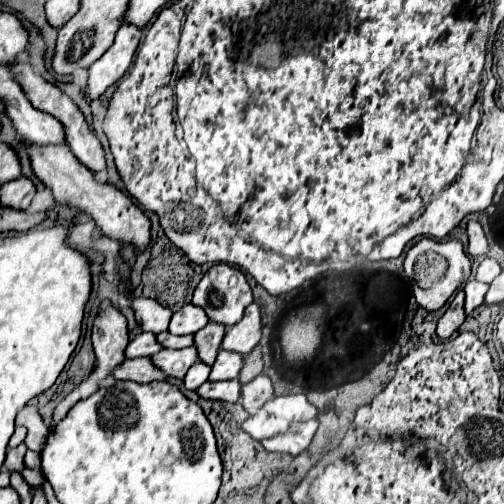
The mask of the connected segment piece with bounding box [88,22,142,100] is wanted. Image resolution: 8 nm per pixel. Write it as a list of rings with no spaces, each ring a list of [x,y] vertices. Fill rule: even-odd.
[[[122,24],[112,48],[88,68],[88,98],[94,100],[106,92],[116,80],[120,80],[134,62],[142,28],[134,24]]]

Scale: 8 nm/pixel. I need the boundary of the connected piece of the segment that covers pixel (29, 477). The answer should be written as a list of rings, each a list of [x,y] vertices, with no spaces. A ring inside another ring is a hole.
[[[26,469],[20,471],[20,474],[22,474],[22,477],[26,482],[28,482],[28,484],[30,484],[31,487],[41,485],[45,481],[40,469]]]

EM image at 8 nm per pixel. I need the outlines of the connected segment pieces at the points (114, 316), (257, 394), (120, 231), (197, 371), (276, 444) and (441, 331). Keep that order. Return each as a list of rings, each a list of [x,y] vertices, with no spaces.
[[[102,302],[100,314],[96,316],[94,328],[92,328],[92,344],[94,344],[94,352],[96,352],[96,368],[94,368],[94,372],[92,372],[80,386],[76,386],[76,388],[56,406],[56,410],[54,410],[54,422],[62,420],[64,414],[66,414],[78,400],[82,400],[82,398],[86,398],[88,394],[96,392],[96,390],[98,390],[98,382],[102,382],[106,376],[110,376],[110,374],[126,360],[126,346],[128,346],[128,342],[130,342],[130,338],[128,338],[126,318],[124,318],[112,304]]]
[[[262,374],[242,386],[242,404],[250,414],[256,414],[274,396],[276,394],[272,388],[272,380],[266,374]]]
[[[66,144],[62,146],[44,146],[36,148],[30,146],[30,162],[34,174],[52,190],[54,198],[58,202],[70,202],[72,206],[78,206],[86,214],[90,214],[96,222],[96,226],[102,230],[104,236],[116,238],[124,244],[136,244],[140,250],[144,250],[150,242],[150,218],[132,202],[128,194],[118,190],[114,184],[100,184],[94,174],[76,160],[76,156],[70,152]]]
[[[198,360],[198,362],[188,370],[188,374],[184,376],[184,384],[186,384],[186,388],[190,388],[190,390],[200,388],[200,386],[208,380],[210,370],[212,370],[212,368],[210,368],[208,364],[204,364],[202,360]]]
[[[308,420],[304,424],[296,424],[296,428],[292,428],[292,432],[268,438],[262,442],[262,446],[268,452],[284,452],[284,454],[298,456],[310,446],[310,442],[318,430],[318,424],[320,424],[318,420]]]
[[[458,290],[450,302],[450,308],[446,310],[446,314],[438,320],[438,336],[440,338],[450,338],[460,324],[466,320],[466,312],[464,312],[464,292]]]

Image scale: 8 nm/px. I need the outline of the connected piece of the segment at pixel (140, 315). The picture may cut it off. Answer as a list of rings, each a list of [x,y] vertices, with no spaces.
[[[130,296],[130,308],[134,310],[136,322],[142,326],[144,332],[160,334],[168,328],[172,312],[162,304],[156,304],[154,298],[144,296]]]

